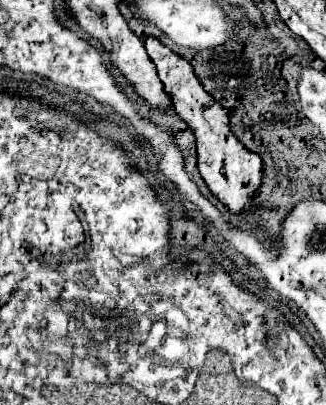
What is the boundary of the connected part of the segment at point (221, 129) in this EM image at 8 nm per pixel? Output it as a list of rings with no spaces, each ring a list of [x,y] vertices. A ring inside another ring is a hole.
[[[145,38],[145,50],[147,50],[149,58],[153,60],[153,64],[157,68],[157,74],[159,74],[159,80],[163,82],[165,92],[173,100],[175,112],[195,132],[197,156],[199,156],[197,166],[199,166],[199,172],[201,172],[203,180],[211,188],[211,192],[223,204],[227,204],[227,208],[231,212],[243,212],[243,210],[251,208],[253,206],[253,202],[251,202],[253,192],[261,184],[261,176],[263,176],[261,158],[257,154],[249,152],[233,136],[233,132],[229,128],[227,110],[203,90],[203,86],[199,84],[199,80],[193,74],[193,66],[185,58],[181,58],[175,52],[171,52],[169,48],[165,48],[163,42],[159,42],[157,38]]]

